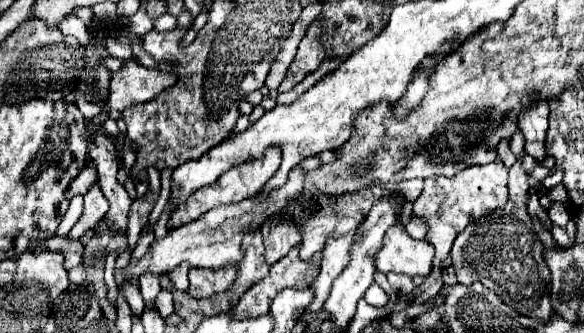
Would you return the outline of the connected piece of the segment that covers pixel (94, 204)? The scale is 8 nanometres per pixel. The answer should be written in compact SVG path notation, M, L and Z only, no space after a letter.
M94 184L94 186L86 192L86 196L84 196L84 210L82 210L80 220L76 222L76 226L70 230L70 234L68 234L66 238L68 238L70 242L80 240L80 238L86 234L86 230L94 228L94 226L104 218L106 208L108 208L106 198L102 198L100 188Z

